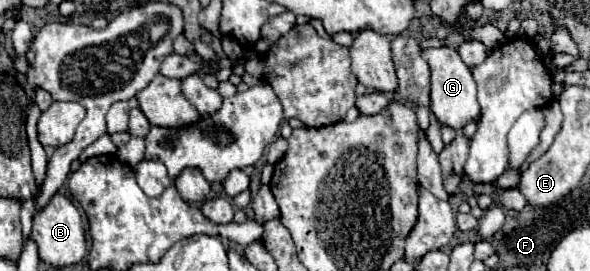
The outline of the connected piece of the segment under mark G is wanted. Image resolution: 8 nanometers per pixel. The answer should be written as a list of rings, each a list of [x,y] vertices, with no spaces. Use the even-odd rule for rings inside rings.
[[[445,46],[421,50],[421,56],[427,60],[431,68],[431,110],[437,116],[437,120],[455,130],[461,130],[471,120],[479,120],[477,86],[471,76],[471,70],[463,64],[459,52]]]

